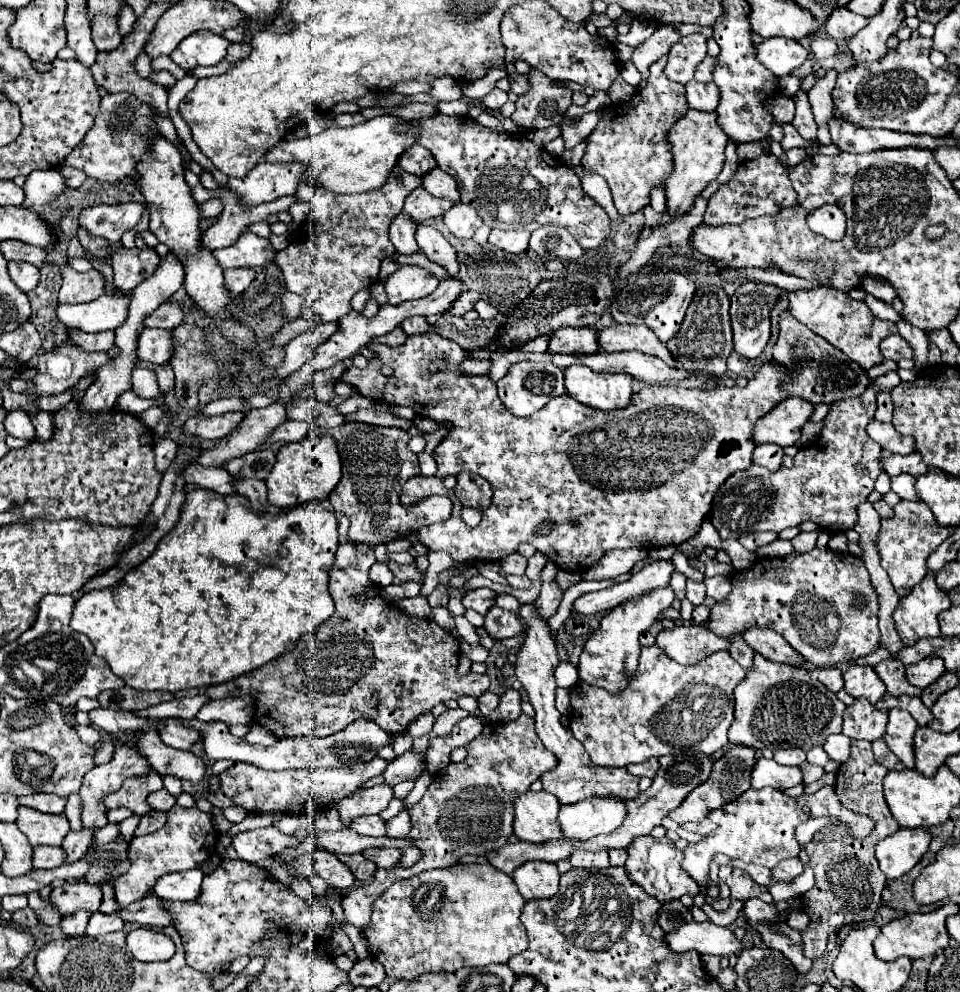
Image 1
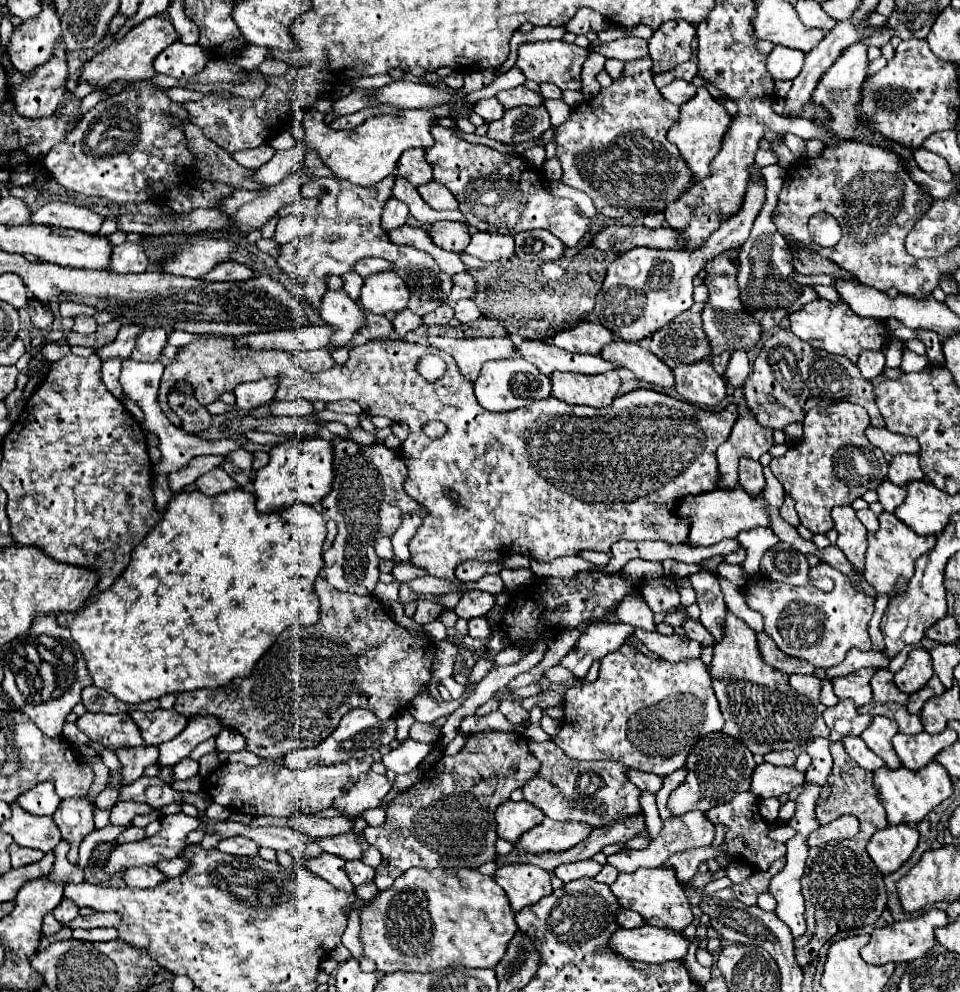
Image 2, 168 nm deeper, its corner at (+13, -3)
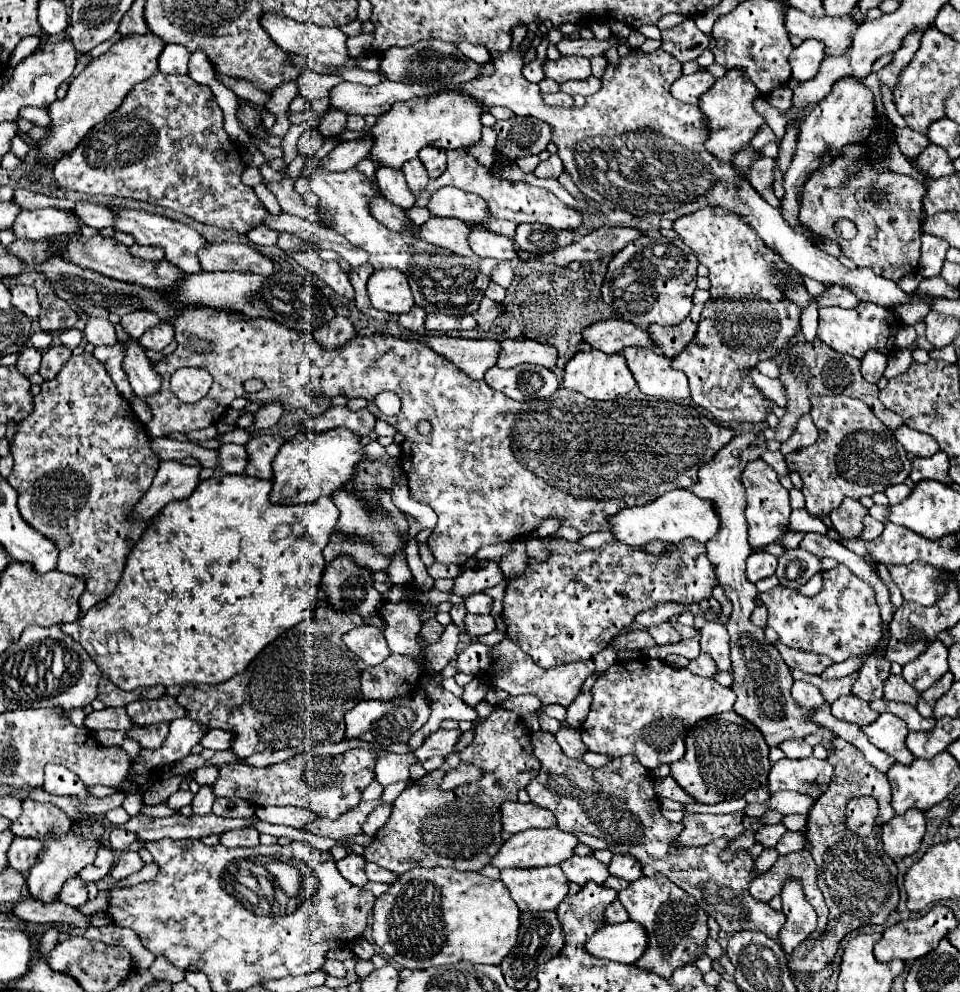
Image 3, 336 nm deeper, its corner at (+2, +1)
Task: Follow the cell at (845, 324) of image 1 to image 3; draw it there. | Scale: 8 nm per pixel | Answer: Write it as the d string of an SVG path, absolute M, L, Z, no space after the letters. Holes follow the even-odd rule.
M858 303L858 307L854 309L842 309L842 307L820 309L818 339L828 347L836 349L838 353L850 353L852 357L858 357L858 359L862 359L870 349L876 349L888 355L894 347L896 331L898 331L898 323L892 309L876 307L874 303Z

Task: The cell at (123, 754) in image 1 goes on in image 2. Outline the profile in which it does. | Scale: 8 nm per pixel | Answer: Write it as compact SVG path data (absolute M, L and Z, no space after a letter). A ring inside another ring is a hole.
M87 797L83 799L65 799L57 811L53 813L53 819L61 831L61 839L65 839L71 849L67 853L67 859L71 865L79 863L79 845L89 835L93 825L93 807Z

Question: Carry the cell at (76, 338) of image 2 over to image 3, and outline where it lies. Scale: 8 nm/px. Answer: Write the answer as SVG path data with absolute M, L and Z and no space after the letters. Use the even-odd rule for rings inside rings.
M134 311L120 319L120 327L130 339L140 339L146 329L150 329L158 323L160 321L156 319L156 315L152 315L152 311Z

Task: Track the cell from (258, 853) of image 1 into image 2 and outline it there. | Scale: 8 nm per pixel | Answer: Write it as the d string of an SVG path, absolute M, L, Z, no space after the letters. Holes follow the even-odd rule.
M245 837L223 839L217 843L217 849L223 853L233 853L233 855L257 855L257 851L259 851L257 843L253 843L251 839L245 839Z

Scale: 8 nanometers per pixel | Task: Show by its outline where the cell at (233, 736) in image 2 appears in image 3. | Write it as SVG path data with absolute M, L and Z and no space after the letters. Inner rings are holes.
M210 729L208 735L204 735L204 739L200 741L200 745L206 747L206 749L220 751L220 749L230 749L232 747L232 741L234 741L234 735L228 735L228 731Z

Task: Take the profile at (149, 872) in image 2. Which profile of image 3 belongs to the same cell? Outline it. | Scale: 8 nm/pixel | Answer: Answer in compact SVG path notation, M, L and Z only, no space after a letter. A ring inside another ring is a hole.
M124 851L120 855L120 859L116 861L116 865L112 867L112 877L116 881L122 881L134 873L138 873L144 867L144 861L140 859L140 855L136 851Z

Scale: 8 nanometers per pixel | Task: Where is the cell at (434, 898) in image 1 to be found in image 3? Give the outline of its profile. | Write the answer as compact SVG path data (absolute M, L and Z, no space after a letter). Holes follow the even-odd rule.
M444 867L412 869L376 899L372 937L384 955L406 969L428 969L458 961L500 965L518 939L520 911L500 879Z

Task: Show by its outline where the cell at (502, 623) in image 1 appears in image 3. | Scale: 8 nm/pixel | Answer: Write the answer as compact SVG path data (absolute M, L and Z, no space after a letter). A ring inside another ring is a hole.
M466 615L466 629L468 629L468 635L480 637L494 631L496 623L492 615Z

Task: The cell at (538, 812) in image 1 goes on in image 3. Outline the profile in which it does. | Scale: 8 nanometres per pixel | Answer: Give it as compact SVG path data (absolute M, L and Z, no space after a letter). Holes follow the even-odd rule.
M504 803L502 805L502 827L508 833L520 833L532 827L554 827L556 817L550 809L542 809L534 803Z

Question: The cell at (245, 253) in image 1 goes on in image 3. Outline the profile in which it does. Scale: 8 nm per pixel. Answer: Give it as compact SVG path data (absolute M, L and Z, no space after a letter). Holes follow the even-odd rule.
M112 207L112 211L118 215L118 221L116 221L116 229L118 231L124 231L124 233L132 233L134 239L140 243L140 245L154 245L154 247L162 247L164 253L166 253L166 259L178 267L180 271L184 273L198 273L202 271L200 267L200 259L198 259L198 253L208 247L208 241L204 235L200 235L196 229L184 225L184 223L178 223L178 221L172 221L170 217L164 217L164 215L154 215L154 213L146 213L146 211L138 211L138 209L118 209L118 207Z

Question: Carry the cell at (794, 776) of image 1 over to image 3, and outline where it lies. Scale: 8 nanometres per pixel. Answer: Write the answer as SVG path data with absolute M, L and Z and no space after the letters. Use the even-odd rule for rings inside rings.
M816 757L808 759L780 759L772 763L768 775L768 791L798 791L818 799L832 779L832 765Z

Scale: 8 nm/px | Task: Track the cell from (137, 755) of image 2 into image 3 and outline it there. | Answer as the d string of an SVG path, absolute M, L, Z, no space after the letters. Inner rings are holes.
M160 723L160 727L132 727L126 737L140 743L142 749L158 749L168 737L168 723Z

